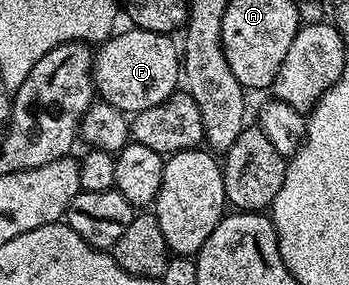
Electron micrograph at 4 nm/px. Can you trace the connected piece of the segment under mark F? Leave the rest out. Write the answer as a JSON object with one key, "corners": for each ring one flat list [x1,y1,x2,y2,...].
{"corners":[[118,30,93,51,93,85,104,102,115,105,120,111,136,113,167,101,178,90,182,60,178,44,173,44,169,35,128,30]]}

